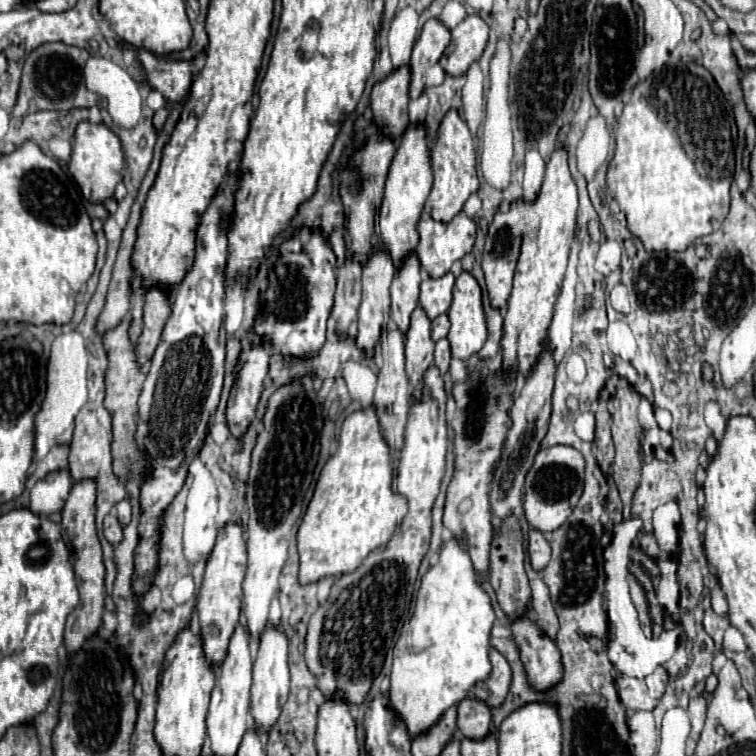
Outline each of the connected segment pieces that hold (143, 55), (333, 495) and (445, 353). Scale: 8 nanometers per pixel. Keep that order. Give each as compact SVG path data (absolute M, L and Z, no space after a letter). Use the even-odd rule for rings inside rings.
M136 50L134 56L146 72L148 86L158 90L168 104L176 104L188 94L194 80L194 62L164 60L148 50Z
M374 408L352 412L340 430L338 450L324 464L320 478L316 482L312 500L304 512L302 524L298 528L298 556L300 556L300 584L320 582L322 578L340 578L342 574L350 574L362 564L362 560L374 550L390 540L394 528L406 516L406 500L400 494L392 492L392 466L390 466L390 450L380 434L380 424Z
M442 338L442 340L436 342L434 366L440 370L442 376L448 372L448 366L450 366L450 342L446 338Z

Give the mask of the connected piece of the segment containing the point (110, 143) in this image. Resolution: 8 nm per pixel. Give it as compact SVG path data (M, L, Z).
M80 122L76 126L72 160L68 168L88 202L102 204L104 200L114 196L114 188L122 180L122 166L124 166L124 154L122 154L120 138L108 126L92 124L92 122Z

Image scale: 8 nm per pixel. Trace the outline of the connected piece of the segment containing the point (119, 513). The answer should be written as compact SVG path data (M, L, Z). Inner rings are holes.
M122 500L122 502L116 504L116 518L118 518L118 522L122 524L122 528L128 526L128 522L130 522L130 512L132 512L132 508L130 508L130 502L128 502L128 500Z

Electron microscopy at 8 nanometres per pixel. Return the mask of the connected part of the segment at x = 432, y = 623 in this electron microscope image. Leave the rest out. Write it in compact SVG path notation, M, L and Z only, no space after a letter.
M452 538L440 552L438 564L434 564L422 578L418 596L416 596L416 608L414 616L408 620L408 624L402 626L402 634L394 646L394 666L390 674L390 708L394 708L394 714L406 724L410 740L418 736L418 732L426 732L446 708L456 706L460 700L470 696L470 690L486 680L490 676L490 628L494 622L494 610L490 604L488 594L478 584L472 560L468 552Z

